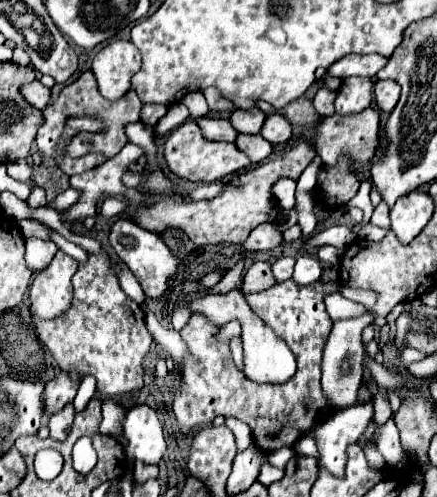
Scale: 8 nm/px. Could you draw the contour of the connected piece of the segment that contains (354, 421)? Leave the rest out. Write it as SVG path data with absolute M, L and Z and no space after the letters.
M372 403L352 405L318 423L318 433L314 433L314 437L322 455L322 463L330 473L344 473L346 449L348 445L356 443L358 437L366 431L372 415Z

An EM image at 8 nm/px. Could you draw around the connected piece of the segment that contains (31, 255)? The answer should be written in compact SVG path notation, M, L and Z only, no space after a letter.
M26 237L24 241L26 241L26 263L30 265L32 271L42 271L44 267L48 267L58 251L58 247L48 239Z

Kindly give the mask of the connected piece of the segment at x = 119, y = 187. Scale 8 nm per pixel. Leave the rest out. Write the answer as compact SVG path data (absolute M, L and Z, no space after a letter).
M128 143L116 157L110 157L102 167L94 171L86 171L80 175L70 177L70 185L82 191L82 197L78 203L74 203L68 211L64 211L64 217L74 221L80 217L89 217L96 214L96 203L100 197L110 195L124 195L130 203L142 205L146 203L146 197L134 189L126 189L120 181L124 169L128 163L138 159L142 155L142 147Z

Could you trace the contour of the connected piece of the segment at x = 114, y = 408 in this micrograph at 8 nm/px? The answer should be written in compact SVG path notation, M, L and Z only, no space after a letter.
M106 401L102 404L102 422L98 431L101 434L114 435L120 442L126 442L127 439L123 433L123 421L126 409L113 401Z

